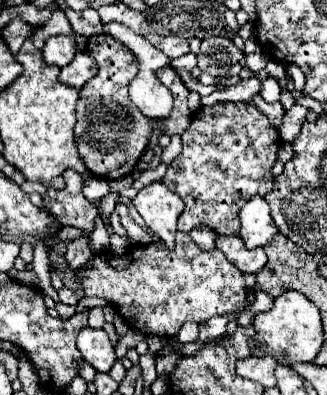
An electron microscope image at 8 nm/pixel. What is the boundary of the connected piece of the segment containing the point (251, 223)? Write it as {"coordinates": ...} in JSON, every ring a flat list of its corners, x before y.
{"coordinates":[[252,196,240,210,240,238,248,248,264,246,276,234,276,224,262,196]]}

